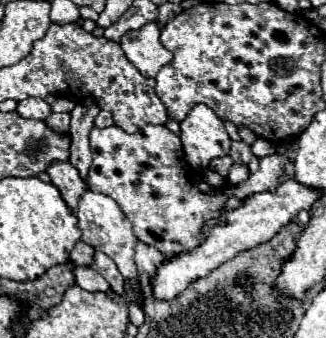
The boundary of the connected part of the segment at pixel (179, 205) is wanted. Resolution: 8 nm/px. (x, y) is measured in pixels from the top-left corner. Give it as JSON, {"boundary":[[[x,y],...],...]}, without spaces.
{"boundary":[[[148,124],[136,134],[128,134],[118,126],[92,128],[90,146],[94,162],[86,178],[88,188],[92,192],[114,198],[116,204],[124,210],[126,218],[132,222],[136,238],[156,246],[164,254],[180,254],[190,246],[198,246],[200,234],[204,234],[204,224],[222,218],[230,196],[238,196],[238,200],[244,202],[254,194],[276,190],[288,162],[282,154],[270,154],[260,158],[260,170],[250,174],[248,180],[236,186],[228,182],[222,186],[212,186],[204,180],[202,174],[192,172],[184,158],[178,134],[166,126]]]}

